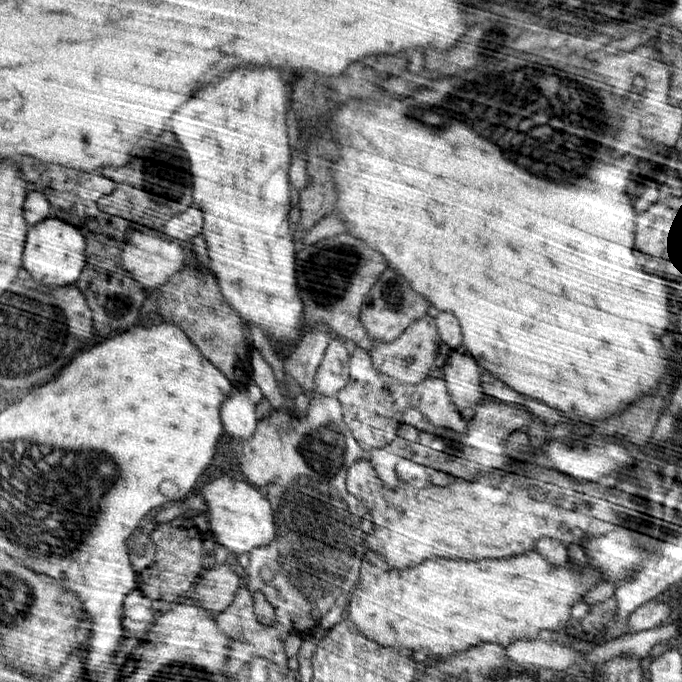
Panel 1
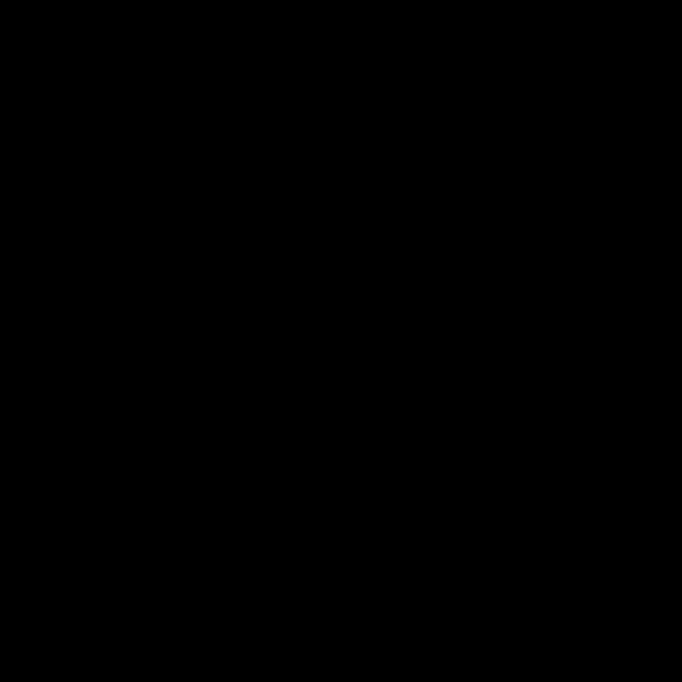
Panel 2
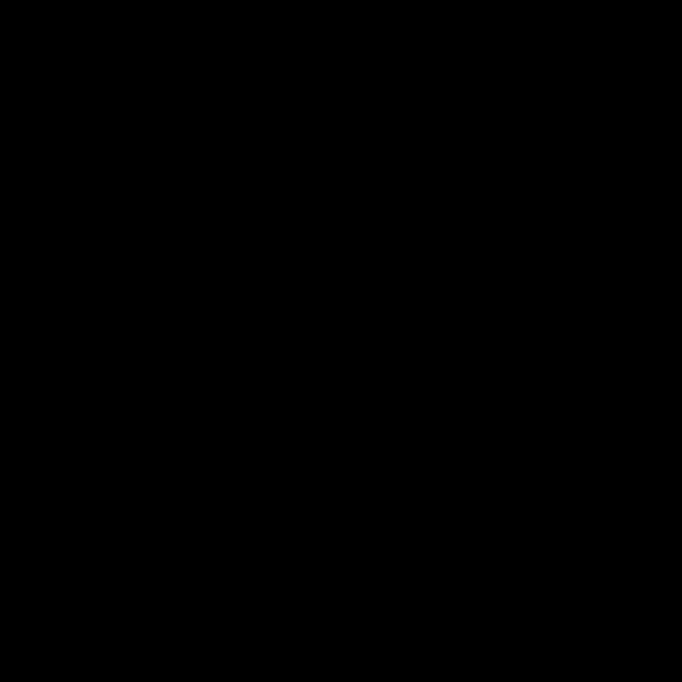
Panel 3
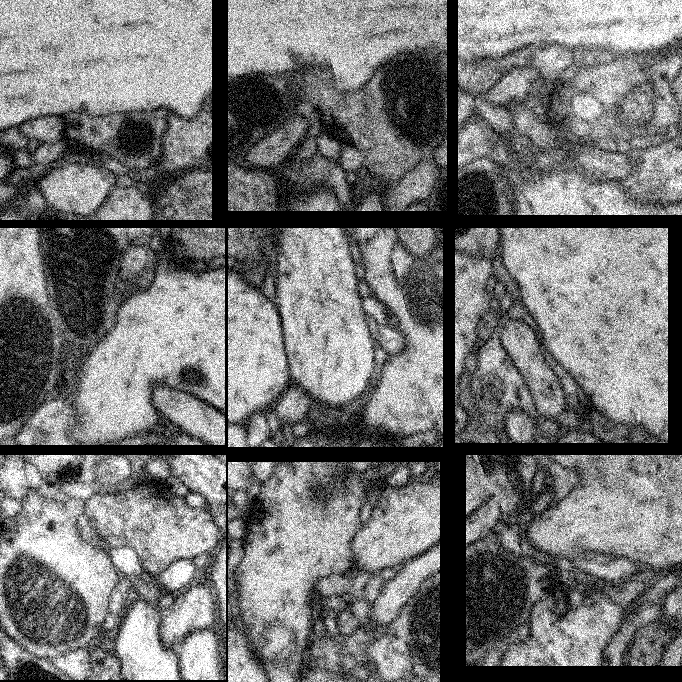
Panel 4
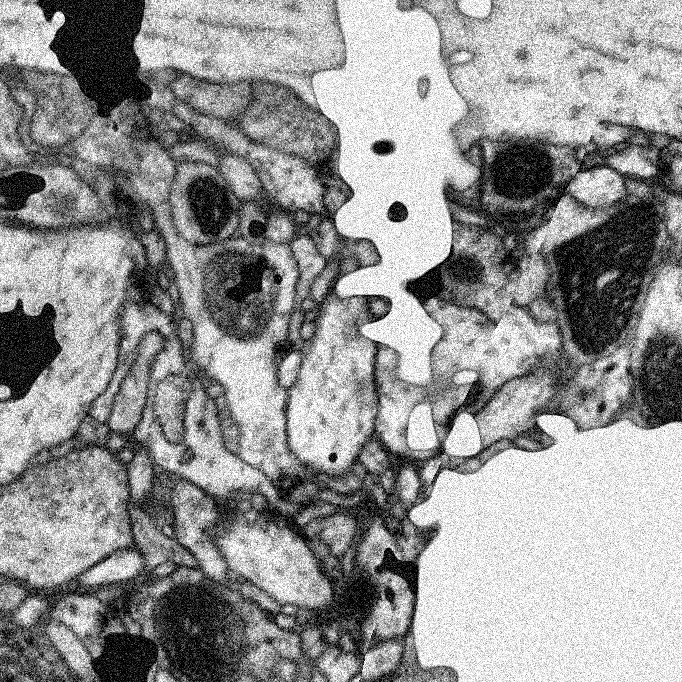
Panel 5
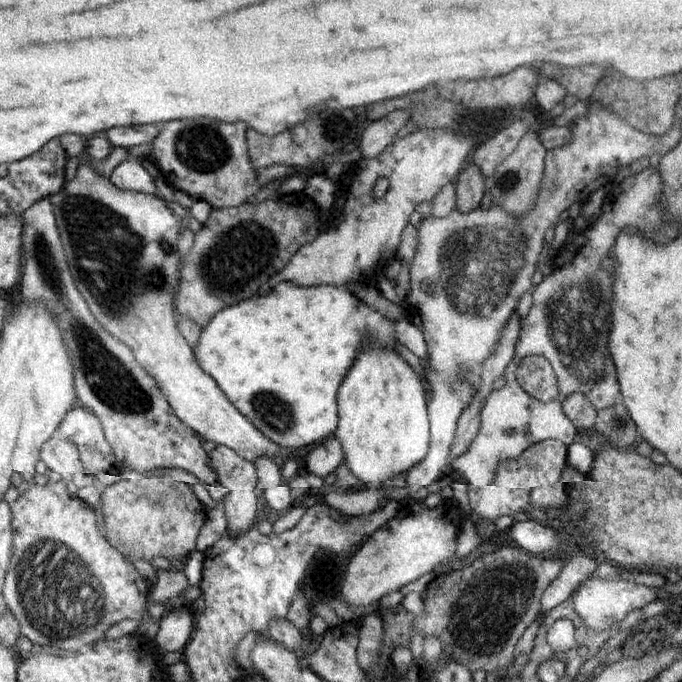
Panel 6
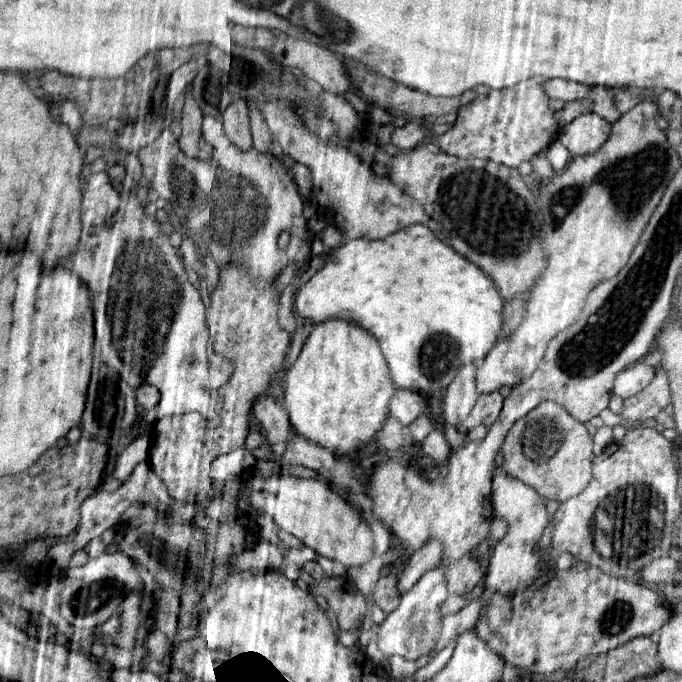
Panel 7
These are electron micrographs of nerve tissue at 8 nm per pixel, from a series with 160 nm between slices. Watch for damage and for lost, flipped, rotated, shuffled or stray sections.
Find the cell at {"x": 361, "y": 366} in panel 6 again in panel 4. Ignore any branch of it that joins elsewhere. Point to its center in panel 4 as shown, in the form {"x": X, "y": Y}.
{"x": 329, "y": 351}

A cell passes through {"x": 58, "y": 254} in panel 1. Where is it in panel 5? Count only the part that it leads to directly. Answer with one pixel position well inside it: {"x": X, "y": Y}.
{"x": 598, "y": 187}

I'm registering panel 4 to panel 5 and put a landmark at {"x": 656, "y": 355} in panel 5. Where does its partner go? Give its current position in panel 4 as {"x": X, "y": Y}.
{"x": 22, "y": 343}

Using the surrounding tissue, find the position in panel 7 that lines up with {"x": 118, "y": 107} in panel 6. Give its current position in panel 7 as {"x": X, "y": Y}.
{"x": 600, "y": 62}

